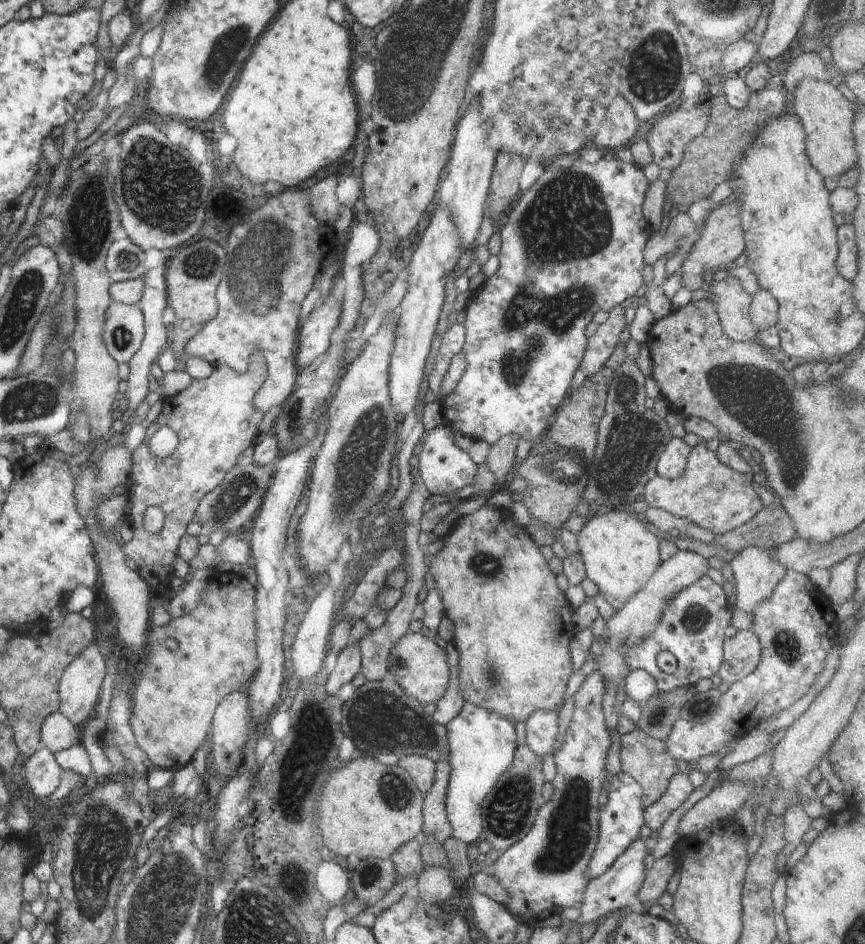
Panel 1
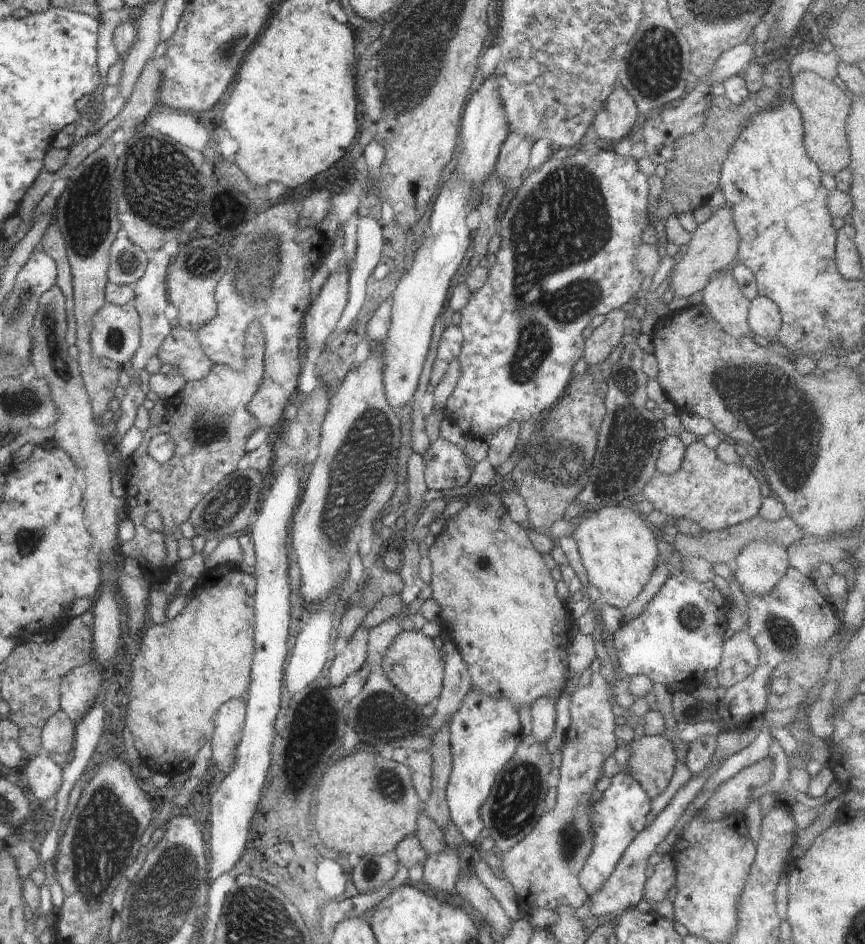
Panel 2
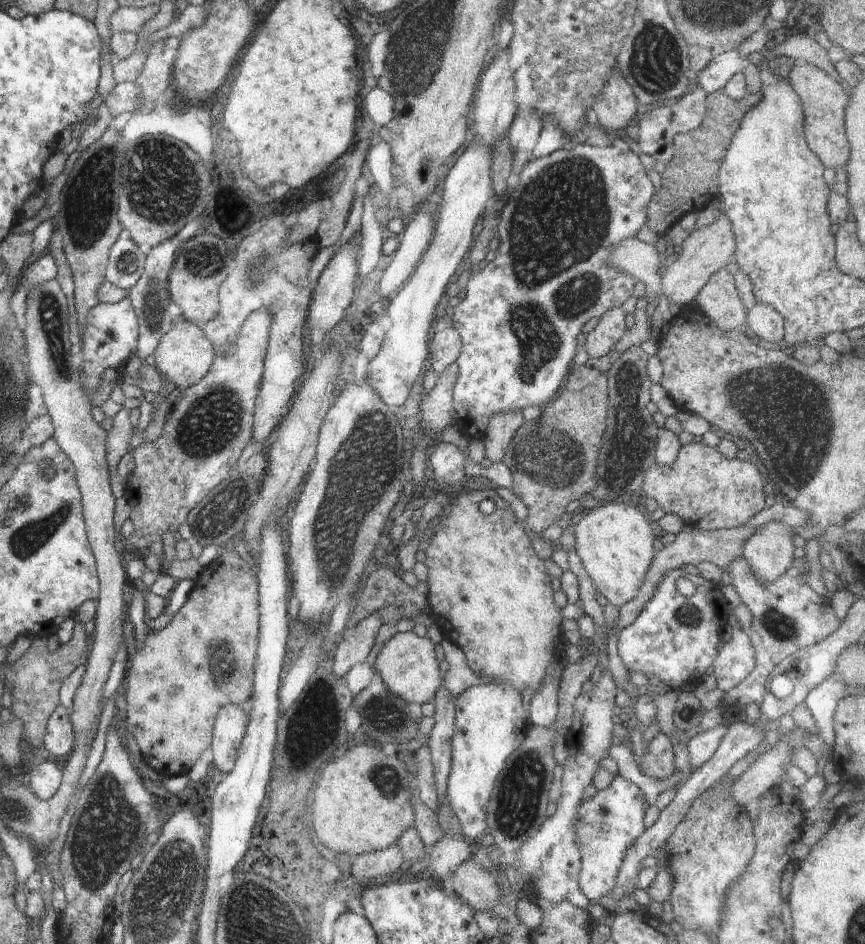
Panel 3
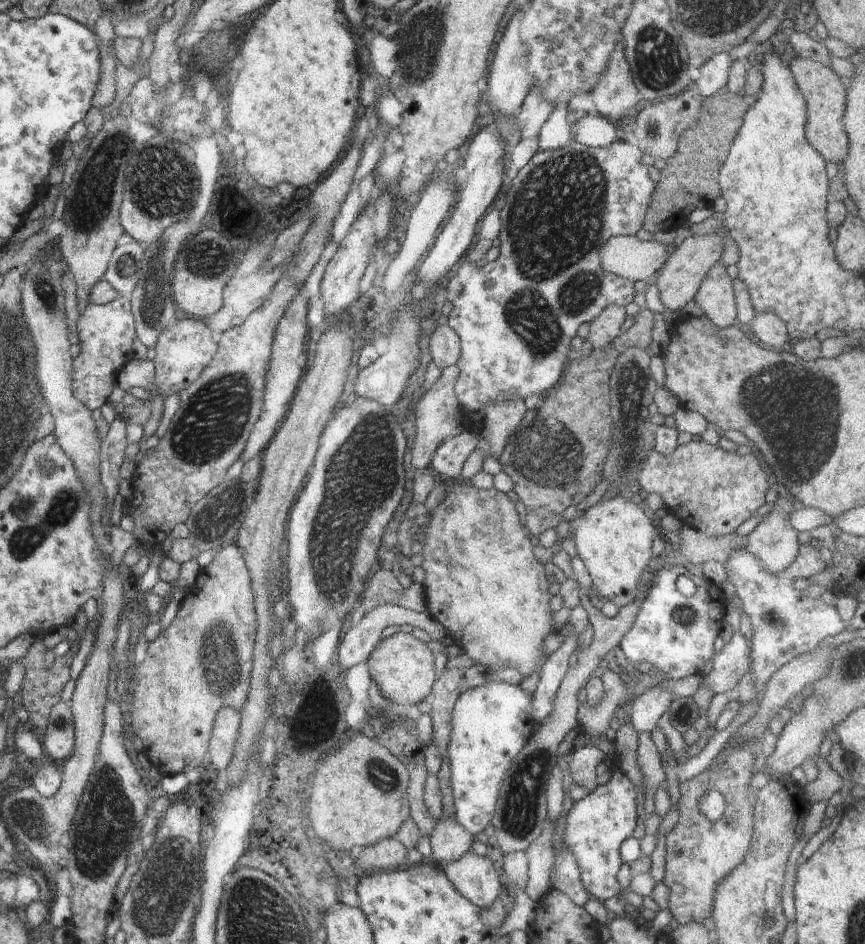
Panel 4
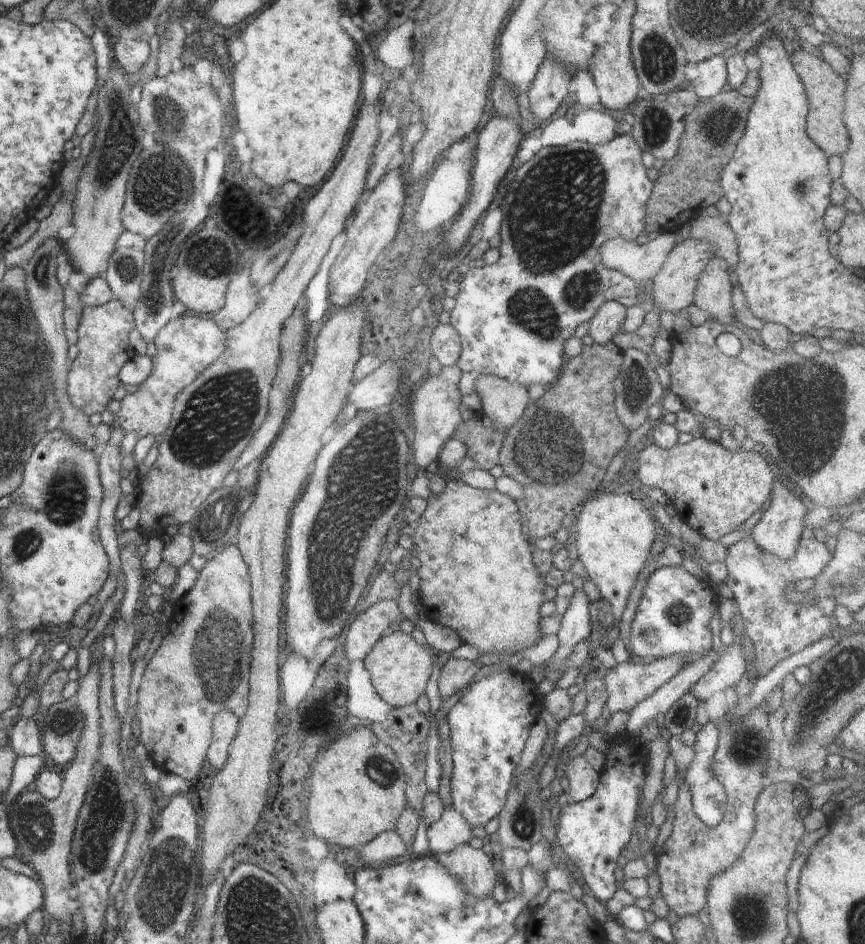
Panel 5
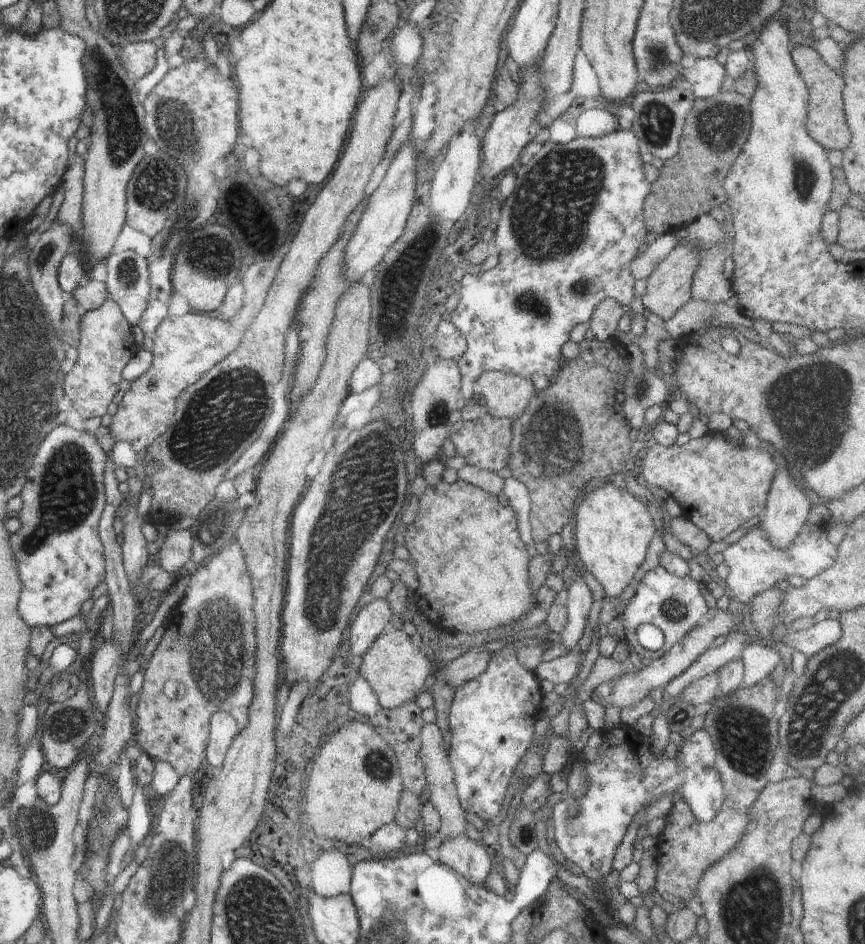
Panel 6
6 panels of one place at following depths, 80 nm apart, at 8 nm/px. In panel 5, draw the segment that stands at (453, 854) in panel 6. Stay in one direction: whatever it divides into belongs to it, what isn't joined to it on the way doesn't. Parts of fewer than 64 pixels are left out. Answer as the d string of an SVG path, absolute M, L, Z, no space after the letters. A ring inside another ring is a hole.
M470 843L461 844L449 853L435 853L433 857L474 896L492 897L494 885L502 880L489 855L482 849L472 847Z

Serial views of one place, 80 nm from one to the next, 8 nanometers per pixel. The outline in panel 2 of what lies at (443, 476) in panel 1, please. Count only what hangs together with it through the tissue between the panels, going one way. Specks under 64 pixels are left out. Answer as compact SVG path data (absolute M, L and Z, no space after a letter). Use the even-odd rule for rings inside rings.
M439 436L426 455L425 481L428 489L450 490L468 484L471 471L458 445Z

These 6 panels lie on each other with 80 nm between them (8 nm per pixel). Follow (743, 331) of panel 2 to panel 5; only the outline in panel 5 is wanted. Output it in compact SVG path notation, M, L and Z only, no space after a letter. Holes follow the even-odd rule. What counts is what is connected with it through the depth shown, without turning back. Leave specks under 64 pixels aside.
M717 254L710 257L701 275L694 291L694 302L698 308L706 310L716 321L723 325L736 323L733 319L732 311L732 287L733 276L726 270L730 262Z

